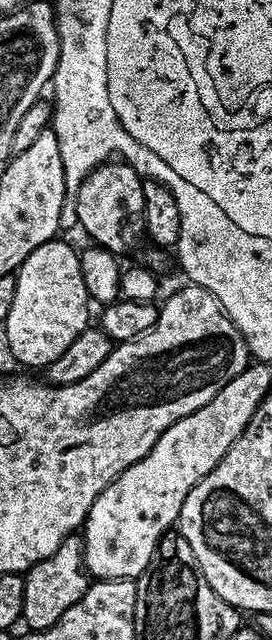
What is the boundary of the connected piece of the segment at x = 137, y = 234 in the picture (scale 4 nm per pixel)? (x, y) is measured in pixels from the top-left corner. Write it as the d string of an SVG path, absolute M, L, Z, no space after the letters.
M108 161L94 167L87 174L85 181L81 181L81 185L75 192L75 208L77 209L77 217L79 218L78 226L84 227L91 234L90 242L92 244L103 247L112 255L122 256L122 251L131 251L142 240L145 235L145 212L147 209L147 197L145 194L145 183L138 171L129 163L122 161Z

